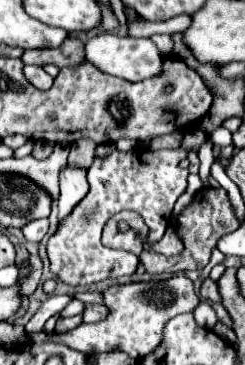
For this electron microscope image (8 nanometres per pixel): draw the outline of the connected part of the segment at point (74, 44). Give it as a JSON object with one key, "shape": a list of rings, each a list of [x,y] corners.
{"shape":[[[66,38],[60,48],[46,48],[46,50],[24,50],[22,62],[24,64],[56,64],[58,68],[76,66],[84,60],[84,44],[78,38]]]}

